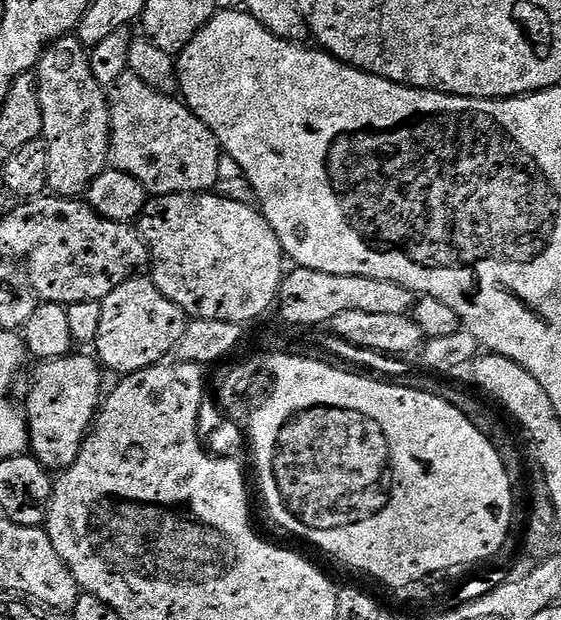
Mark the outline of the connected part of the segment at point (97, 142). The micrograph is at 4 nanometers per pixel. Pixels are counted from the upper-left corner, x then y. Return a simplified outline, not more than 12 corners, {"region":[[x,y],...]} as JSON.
{"region":[[77,34],[36,68],[49,190],[107,170],[110,100]]}

